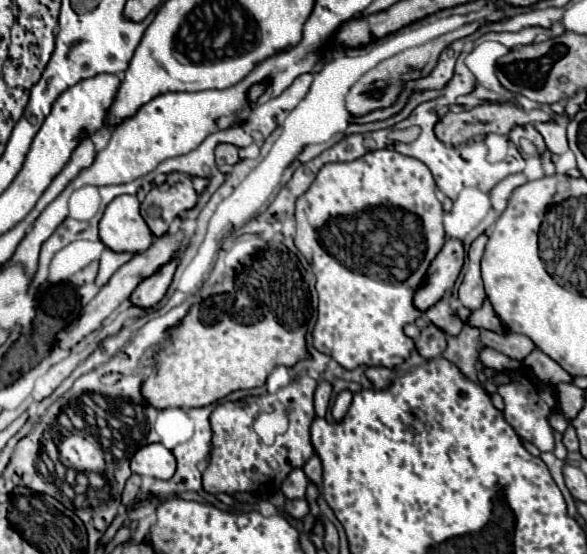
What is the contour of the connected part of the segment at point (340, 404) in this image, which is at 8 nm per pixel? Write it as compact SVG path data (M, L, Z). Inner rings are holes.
M345 390L345 392L341 392L339 396L337 396L337 400L335 400L335 406L333 406L333 416L337 416L335 420L341 420L341 414L345 414L345 410L347 410L347 406L349 406L349 390Z

